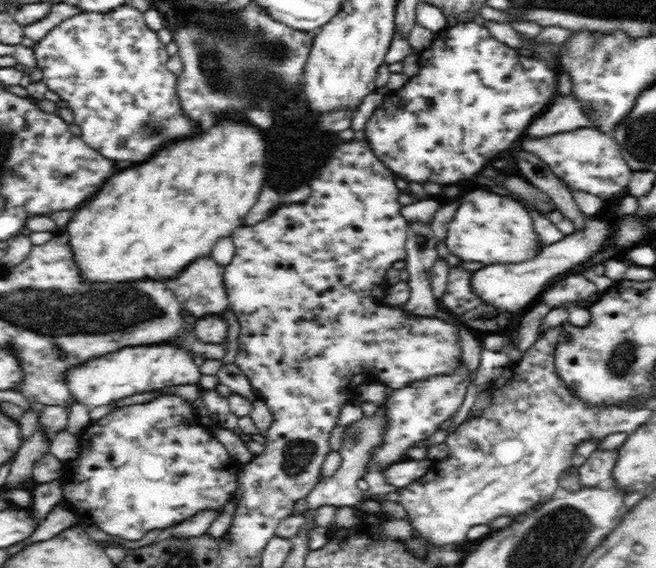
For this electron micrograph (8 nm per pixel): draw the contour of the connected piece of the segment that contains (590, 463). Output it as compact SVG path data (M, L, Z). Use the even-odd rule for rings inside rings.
M596 449L579 467L579 482L584 488L604 486L612 481L612 470L617 460L618 449Z

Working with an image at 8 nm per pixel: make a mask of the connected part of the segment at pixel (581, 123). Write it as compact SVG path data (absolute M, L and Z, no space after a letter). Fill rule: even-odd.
M570 93L567 96L556 94L542 114L538 115L528 126L528 134L536 138L558 135L561 132L570 132L579 128L588 128L588 115L584 114L584 107L580 107L576 97Z

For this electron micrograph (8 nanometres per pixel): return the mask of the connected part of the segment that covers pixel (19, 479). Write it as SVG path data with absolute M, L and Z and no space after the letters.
M38 429L32 436L24 439L24 444L12 458L5 488L10 490L22 486L26 478L31 478L33 464L50 451L50 440L44 430Z

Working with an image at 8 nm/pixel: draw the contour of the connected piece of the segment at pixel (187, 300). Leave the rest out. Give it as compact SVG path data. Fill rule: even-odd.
M210 254L200 257L196 264L188 264L182 274L178 274L174 280L164 280L166 287L176 295L183 310L189 312L194 318L202 318L204 314L222 314L226 308L230 309L230 301L226 298L227 288L224 287L224 294L206 294L206 292L218 292L218 284L222 284L224 267L220 266Z

